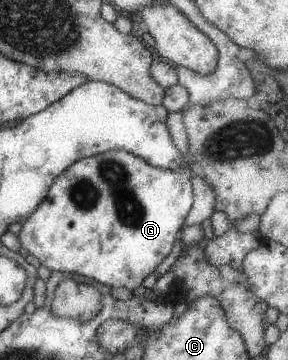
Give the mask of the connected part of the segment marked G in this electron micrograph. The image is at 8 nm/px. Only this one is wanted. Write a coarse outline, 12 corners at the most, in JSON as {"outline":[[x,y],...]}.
{"outline":[[109,150],[72,163],[18,233],[48,271],[141,288],[190,177]]}

